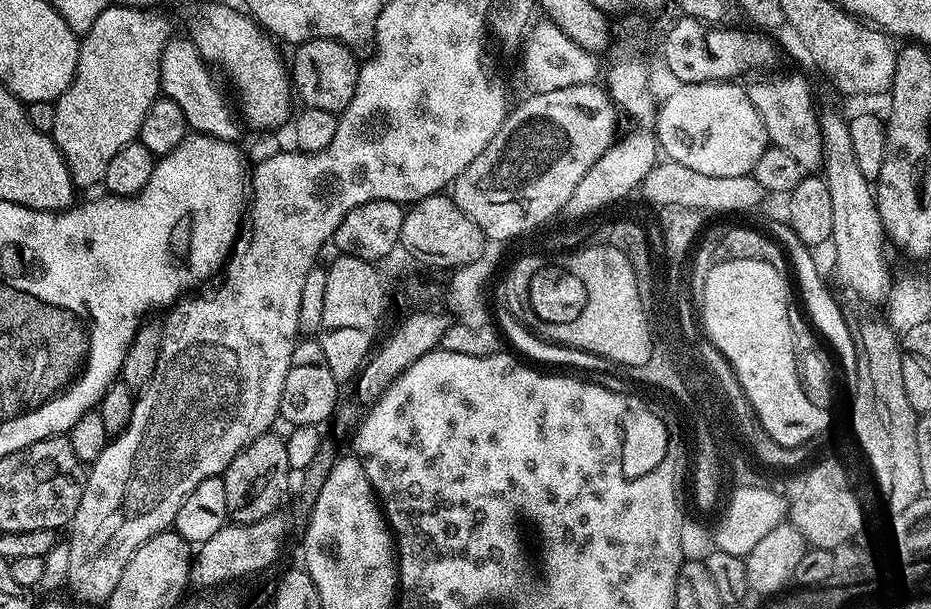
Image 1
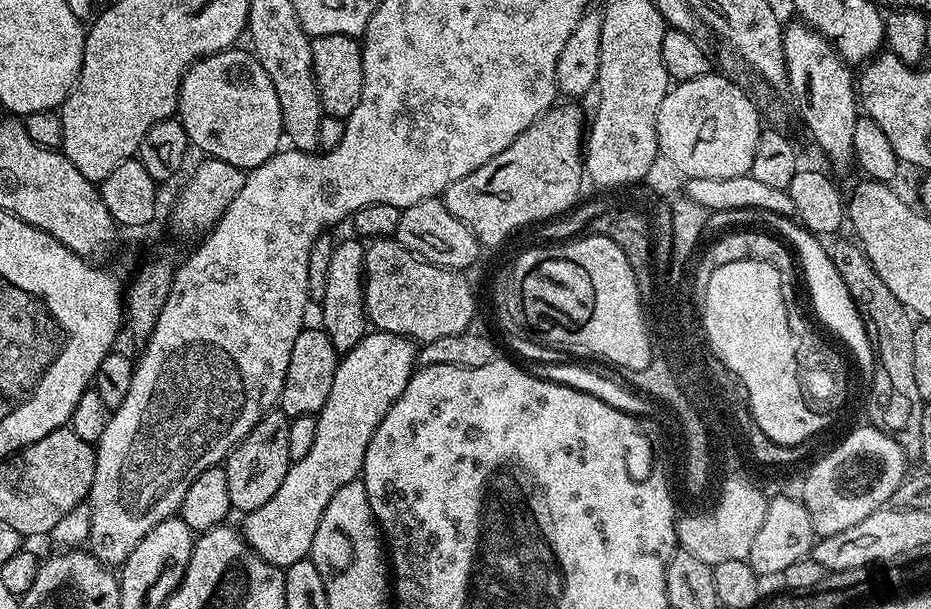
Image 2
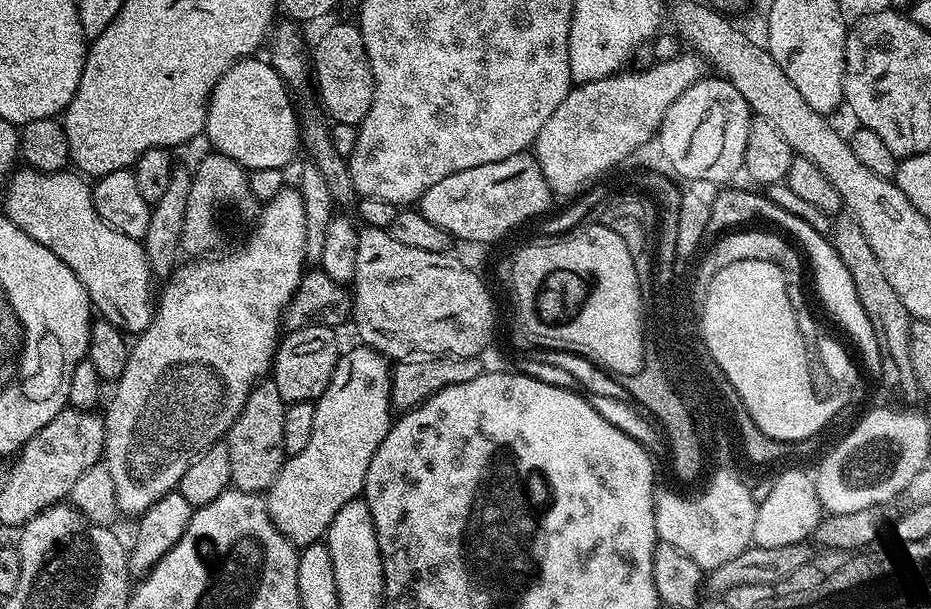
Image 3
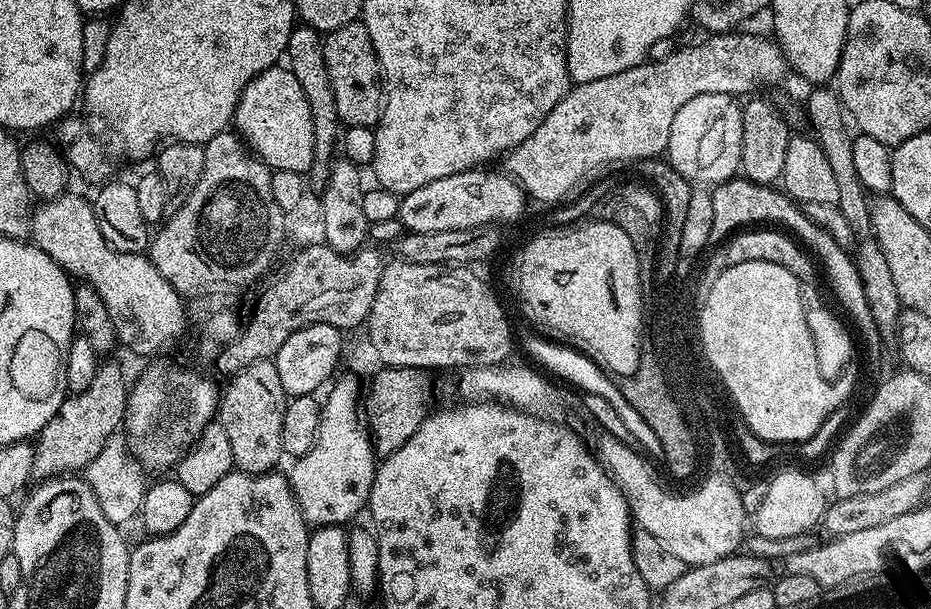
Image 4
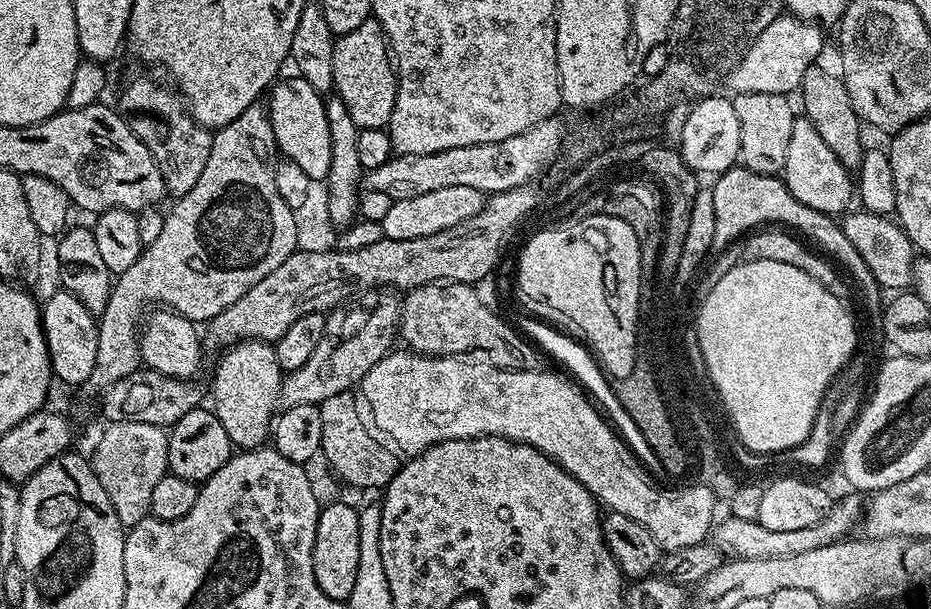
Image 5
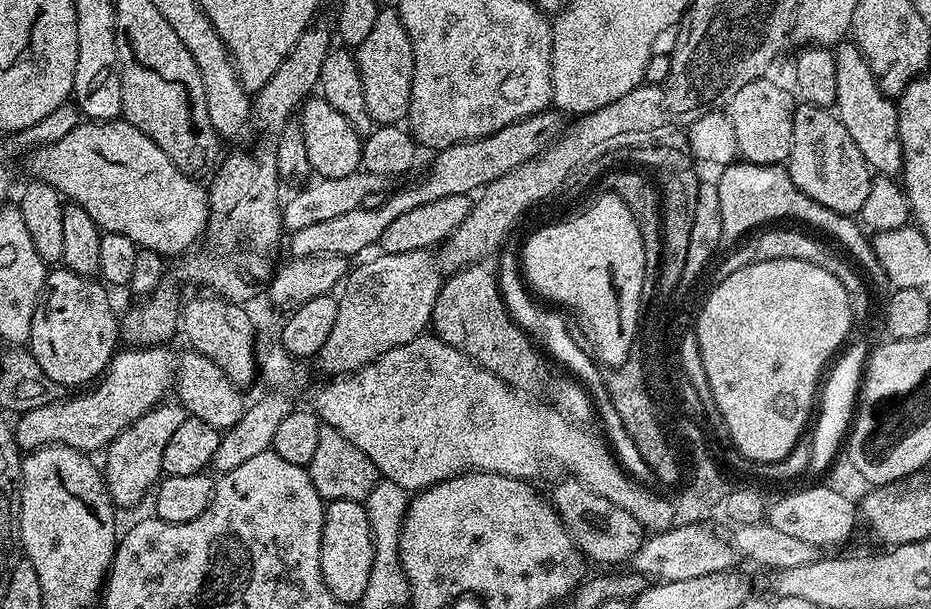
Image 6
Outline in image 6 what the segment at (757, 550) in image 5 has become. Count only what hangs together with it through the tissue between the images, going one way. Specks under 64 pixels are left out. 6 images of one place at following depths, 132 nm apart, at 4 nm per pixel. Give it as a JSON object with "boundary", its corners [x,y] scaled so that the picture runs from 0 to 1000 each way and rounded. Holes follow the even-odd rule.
{"boundary":[[[741,857],[733,864],[725,862],[714,874],[701,875],[695,882],[685,910],[680,915],[679,929],[682,938],[702,952],[737,954],[739,949],[757,947],[758,943],[785,938],[792,920],[795,920],[794,908],[783,885],[781,888],[756,857]]]}

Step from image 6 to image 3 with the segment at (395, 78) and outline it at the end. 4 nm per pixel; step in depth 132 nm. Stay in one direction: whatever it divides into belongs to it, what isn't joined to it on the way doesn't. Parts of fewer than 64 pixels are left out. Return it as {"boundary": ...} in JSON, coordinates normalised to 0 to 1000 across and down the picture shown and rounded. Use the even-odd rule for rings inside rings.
{"boundary":[[[381,38],[354,41],[334,80],[334,117],[337,120],[337,144],[339,141],[344,149],[351,195],[362,204],[386,207],[397,181],[404,146],[397,95],[393,89],[386,44]]]}

